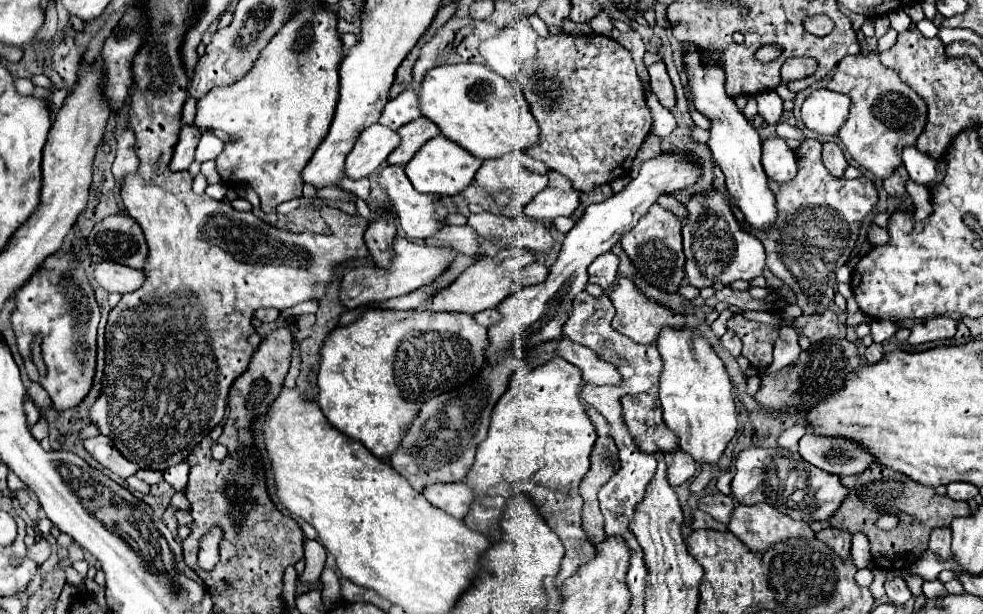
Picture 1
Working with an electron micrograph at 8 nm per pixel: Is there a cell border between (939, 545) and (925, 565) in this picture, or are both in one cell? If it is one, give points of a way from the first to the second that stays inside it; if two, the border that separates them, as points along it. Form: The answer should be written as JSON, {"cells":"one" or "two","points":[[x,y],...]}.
{"cells":"two","points":[[928,549],[935,553],[935,555],[937,555],[937,557],[939,557],[941,561],[947,561],[952,558]]}

